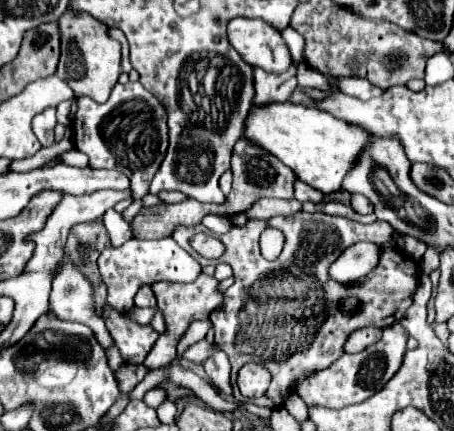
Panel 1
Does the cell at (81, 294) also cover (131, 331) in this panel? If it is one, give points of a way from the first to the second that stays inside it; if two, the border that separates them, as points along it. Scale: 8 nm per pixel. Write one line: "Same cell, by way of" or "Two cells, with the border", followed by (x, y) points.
Two cells, with the border (100, 314), (111, 338), (115, 341), (115, 347)

